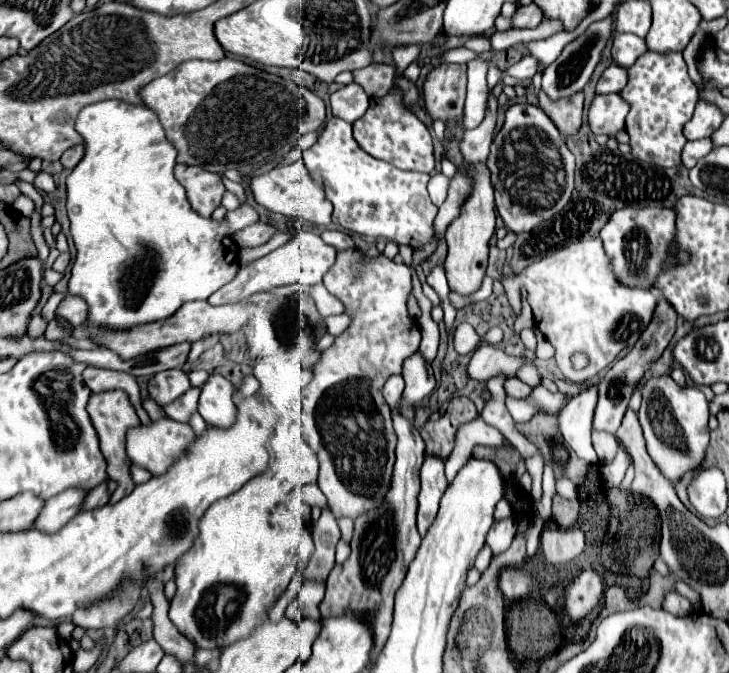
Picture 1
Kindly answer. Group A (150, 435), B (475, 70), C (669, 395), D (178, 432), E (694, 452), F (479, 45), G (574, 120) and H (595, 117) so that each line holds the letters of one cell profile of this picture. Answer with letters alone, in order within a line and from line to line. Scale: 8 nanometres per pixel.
A D
B
C E
F
G
H

